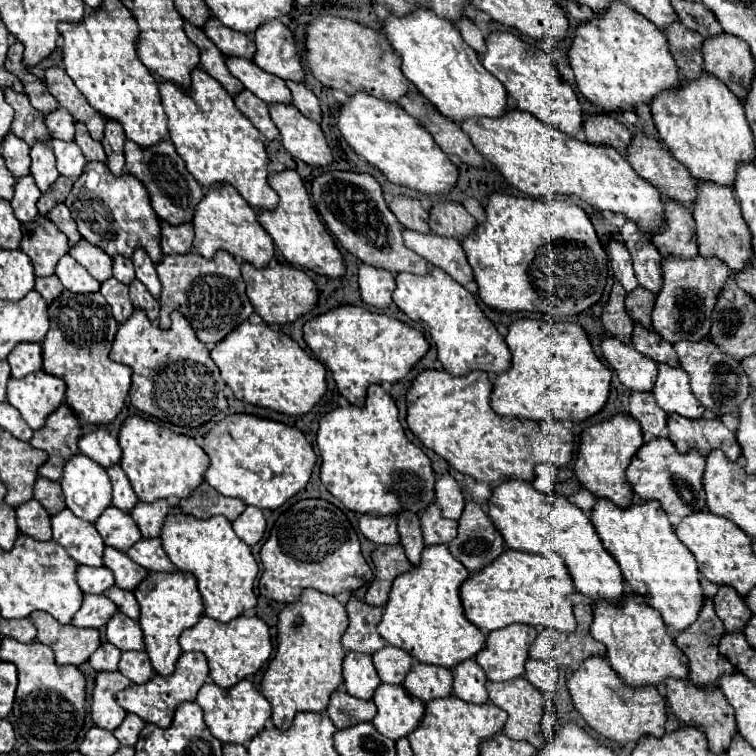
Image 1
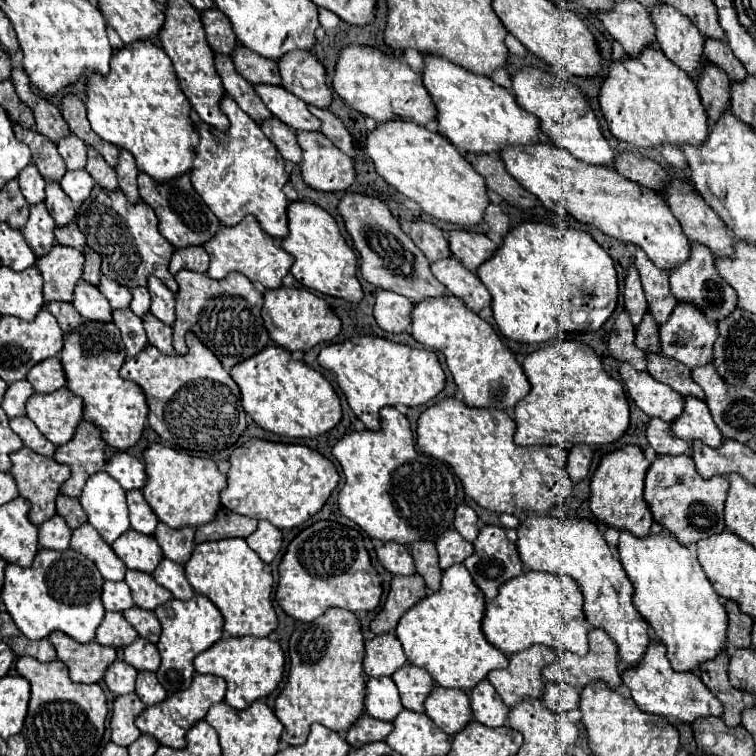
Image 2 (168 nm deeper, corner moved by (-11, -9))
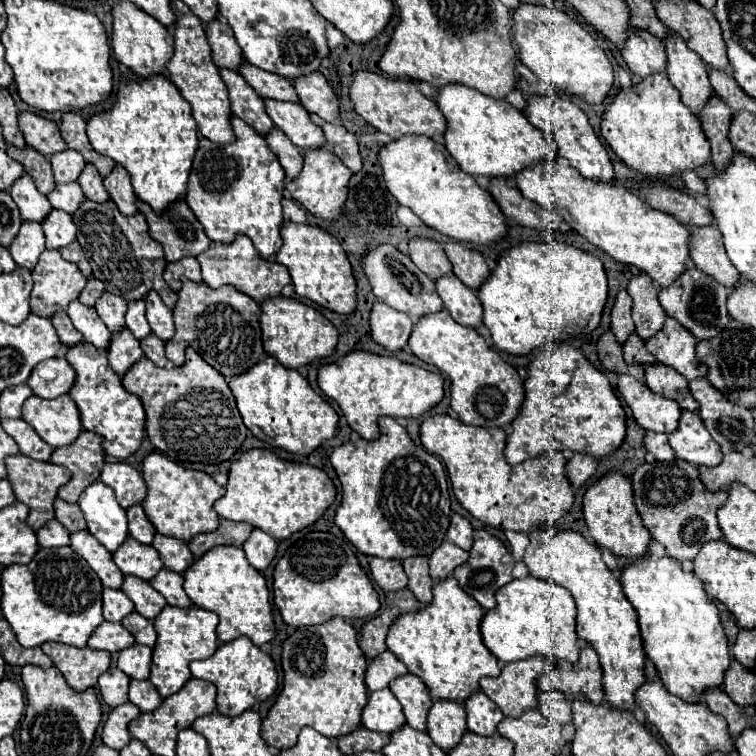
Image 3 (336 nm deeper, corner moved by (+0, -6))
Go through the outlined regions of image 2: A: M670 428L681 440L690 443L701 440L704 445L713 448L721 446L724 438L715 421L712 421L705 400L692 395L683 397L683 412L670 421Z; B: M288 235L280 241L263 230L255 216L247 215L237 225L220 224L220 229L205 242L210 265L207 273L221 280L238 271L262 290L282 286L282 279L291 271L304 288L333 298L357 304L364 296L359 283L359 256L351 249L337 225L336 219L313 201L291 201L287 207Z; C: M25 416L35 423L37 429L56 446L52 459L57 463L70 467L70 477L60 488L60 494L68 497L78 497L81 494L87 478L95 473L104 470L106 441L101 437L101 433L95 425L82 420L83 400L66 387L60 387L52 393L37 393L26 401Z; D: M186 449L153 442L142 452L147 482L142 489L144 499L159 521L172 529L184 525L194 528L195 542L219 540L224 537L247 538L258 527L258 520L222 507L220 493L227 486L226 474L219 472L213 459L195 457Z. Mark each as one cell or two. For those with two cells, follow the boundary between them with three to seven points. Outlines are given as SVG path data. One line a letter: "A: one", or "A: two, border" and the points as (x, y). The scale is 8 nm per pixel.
A: one
B: two, border (279, 241), (279, 244), (292, 257), (293, 262), (290, 270)
C: two, border (81, 419), (76, 424), (71, 438), (63, 444), (56, 446)
D: two, border (220, 504), (210, 521), (199, 524), (194, 528)

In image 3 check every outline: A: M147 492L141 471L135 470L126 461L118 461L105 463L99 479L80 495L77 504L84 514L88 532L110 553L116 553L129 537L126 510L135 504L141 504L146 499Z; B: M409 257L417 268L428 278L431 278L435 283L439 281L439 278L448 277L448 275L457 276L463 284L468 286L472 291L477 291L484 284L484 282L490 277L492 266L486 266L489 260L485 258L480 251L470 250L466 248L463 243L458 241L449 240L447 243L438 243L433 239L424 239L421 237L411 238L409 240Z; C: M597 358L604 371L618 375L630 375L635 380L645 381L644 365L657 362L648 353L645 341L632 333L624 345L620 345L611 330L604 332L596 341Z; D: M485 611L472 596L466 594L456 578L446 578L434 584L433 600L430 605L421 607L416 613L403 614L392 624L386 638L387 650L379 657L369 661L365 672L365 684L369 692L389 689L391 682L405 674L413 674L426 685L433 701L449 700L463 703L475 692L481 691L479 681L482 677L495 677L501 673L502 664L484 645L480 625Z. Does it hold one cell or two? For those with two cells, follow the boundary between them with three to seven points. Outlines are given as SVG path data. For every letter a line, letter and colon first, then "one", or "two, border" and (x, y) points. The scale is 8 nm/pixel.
A: two, border (99, 480), (112, 491), (117, 503), (125, 510)
B: two, border (442, 244), (441, 247), (453, 272)
C: two, border (623, 345), (623, 359), (629, 364), (639, 364), (643, 367)
D: two, border (387, 650), (399, 660), (409, 672)

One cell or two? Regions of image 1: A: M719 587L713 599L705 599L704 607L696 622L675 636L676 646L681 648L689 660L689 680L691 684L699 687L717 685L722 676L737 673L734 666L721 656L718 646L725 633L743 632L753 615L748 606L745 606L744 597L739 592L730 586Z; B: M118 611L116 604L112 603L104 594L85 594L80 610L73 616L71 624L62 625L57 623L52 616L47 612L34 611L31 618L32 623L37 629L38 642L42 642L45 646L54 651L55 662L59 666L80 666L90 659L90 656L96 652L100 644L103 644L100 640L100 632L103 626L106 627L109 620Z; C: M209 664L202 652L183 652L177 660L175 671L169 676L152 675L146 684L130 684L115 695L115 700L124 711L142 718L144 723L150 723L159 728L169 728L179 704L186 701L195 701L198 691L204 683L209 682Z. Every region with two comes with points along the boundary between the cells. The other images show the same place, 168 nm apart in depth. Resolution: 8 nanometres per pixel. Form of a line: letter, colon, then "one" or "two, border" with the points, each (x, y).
A: two, border (713, 599), (713, 609), (725, 632)
B: two, border (71, 623), (77, 627), (98, 629)
C: one

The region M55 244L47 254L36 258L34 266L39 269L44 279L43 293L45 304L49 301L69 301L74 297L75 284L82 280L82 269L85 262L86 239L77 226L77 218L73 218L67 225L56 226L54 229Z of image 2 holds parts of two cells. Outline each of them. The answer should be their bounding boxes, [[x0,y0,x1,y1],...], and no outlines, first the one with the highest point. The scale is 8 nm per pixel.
[[54,218,86,252],[34,242,84,304]]

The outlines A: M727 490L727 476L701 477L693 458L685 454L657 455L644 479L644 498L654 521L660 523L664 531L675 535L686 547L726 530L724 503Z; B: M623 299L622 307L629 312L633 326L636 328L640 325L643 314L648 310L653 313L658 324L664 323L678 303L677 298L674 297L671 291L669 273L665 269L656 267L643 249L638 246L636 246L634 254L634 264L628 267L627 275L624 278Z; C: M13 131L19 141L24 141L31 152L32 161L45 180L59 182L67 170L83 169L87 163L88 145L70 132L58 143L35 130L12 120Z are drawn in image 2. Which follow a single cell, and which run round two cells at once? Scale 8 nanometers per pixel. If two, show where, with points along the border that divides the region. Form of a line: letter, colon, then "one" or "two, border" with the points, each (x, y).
A: one
B: two, border (634, 264), (639, 275), (648, 309)
C: two, border (56, 143), (58, 154), (64, 160), (64, 164), (68, 169)

